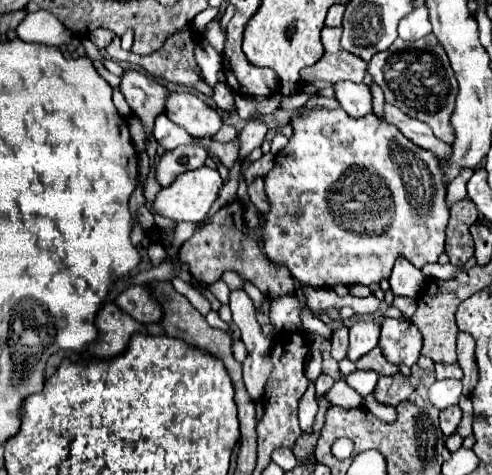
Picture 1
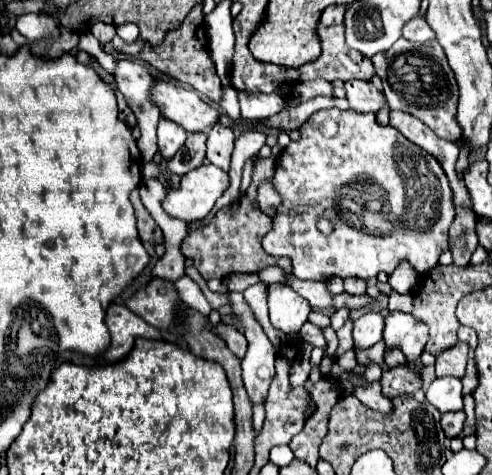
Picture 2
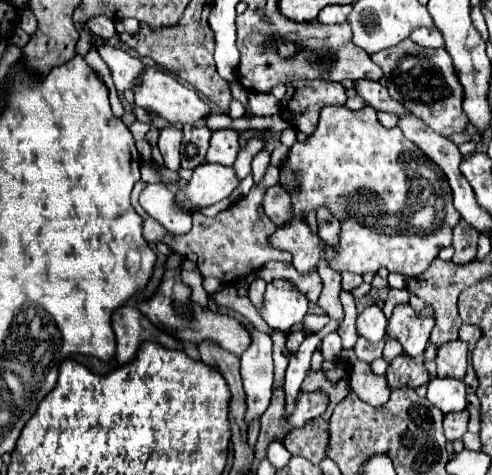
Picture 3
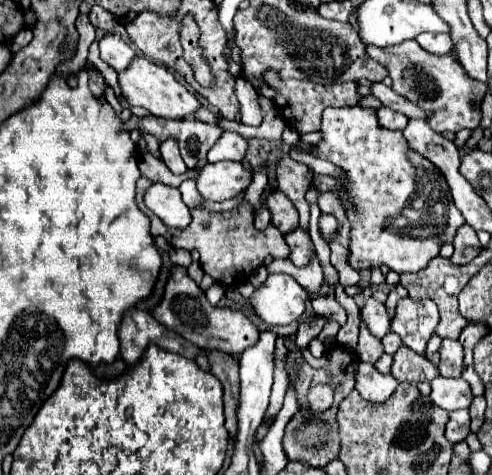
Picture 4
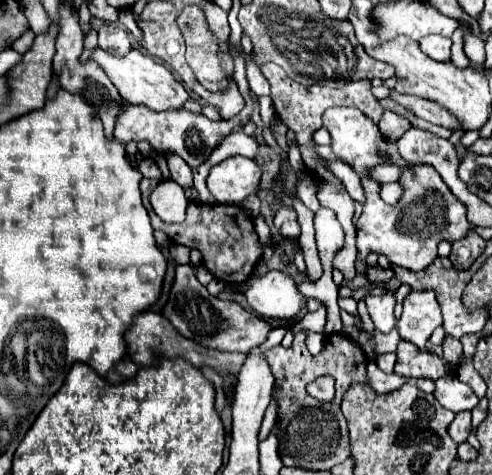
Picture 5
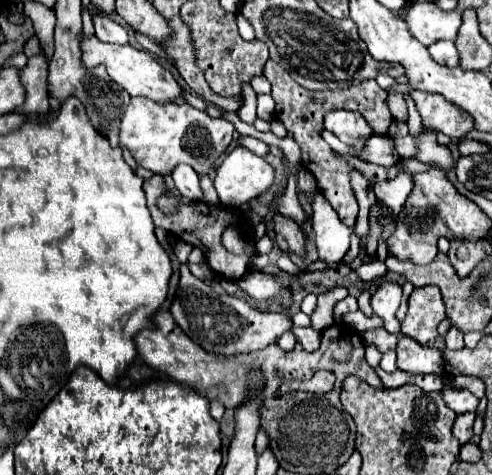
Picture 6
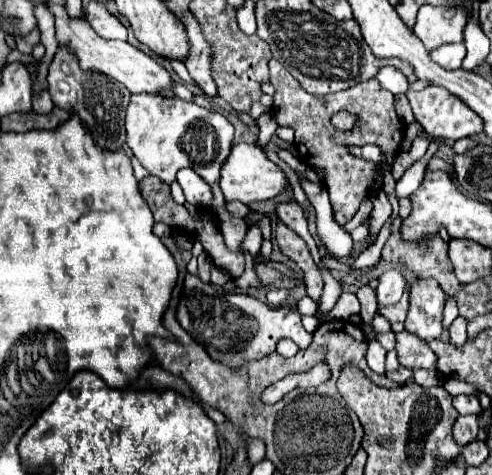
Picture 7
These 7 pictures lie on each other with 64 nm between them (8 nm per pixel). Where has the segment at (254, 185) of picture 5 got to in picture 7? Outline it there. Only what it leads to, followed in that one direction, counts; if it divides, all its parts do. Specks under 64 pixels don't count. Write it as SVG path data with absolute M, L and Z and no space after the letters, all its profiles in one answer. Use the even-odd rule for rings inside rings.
M236 144L222 166L222 178L220 178L220 188L226 200L238 200L244 204L250 204L254 200L270 200L282 194L290 186L286 172L274 164L266 152L256 146L256 144Z

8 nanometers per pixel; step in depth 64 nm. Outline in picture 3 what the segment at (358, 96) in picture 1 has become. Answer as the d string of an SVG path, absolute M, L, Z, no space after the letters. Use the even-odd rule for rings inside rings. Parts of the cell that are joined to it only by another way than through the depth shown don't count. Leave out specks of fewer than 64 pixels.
M358 80L356 90L368 102L368 106L372 106L376 110L384 110L384 112L392 112L392 114L410 114L398 100L394 100L388 94L388 88L384 84L380 84L380 82Z

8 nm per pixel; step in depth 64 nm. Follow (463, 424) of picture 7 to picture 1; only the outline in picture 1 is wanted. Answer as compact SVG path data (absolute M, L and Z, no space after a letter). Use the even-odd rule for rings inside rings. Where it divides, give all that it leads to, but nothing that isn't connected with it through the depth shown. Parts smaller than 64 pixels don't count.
M450 406L450 408L442 410L440 412L440 428L442 428L444 436L452 436L456 432L460 420L462 420L462 410L458 406Z

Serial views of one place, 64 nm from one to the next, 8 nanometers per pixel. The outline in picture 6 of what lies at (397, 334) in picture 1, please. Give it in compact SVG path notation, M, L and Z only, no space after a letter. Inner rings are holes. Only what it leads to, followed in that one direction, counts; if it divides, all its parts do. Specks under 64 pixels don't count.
M424 286L414 288L408 302L408 314L402 322L402 334L426 346L438 336L438 324L446 316L440 288Z

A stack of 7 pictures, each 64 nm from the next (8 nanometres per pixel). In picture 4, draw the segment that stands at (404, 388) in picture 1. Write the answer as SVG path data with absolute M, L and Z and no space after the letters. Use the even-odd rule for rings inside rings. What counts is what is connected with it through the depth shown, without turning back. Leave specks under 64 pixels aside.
M400 346L394 354L392 376L398 382L430 382L440 376L438 366L430 362L426 356L412 352L406 346Z

